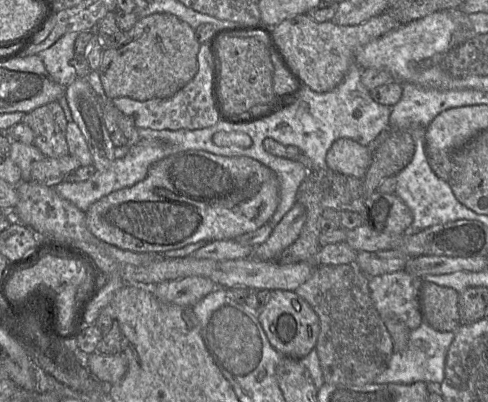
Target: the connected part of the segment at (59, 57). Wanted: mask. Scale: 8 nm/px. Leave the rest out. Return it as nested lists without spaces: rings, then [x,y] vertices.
[[[78,32],[66,33],[51,47],[38,54],[52,80],[62,86],[68,86],[78,78],[71,65],[77,36]]]

